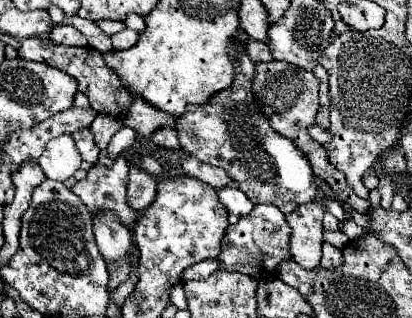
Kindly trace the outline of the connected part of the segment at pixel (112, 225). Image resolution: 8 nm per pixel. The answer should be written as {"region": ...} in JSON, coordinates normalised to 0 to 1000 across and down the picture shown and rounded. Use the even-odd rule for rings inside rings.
{"region":[[[233,664],[223,682],[228,682],[223,726],[248,808],[262,827],[282,827],[311,808],[311,789],[320,770],[316,720],[301,714],[272,664]]]}

